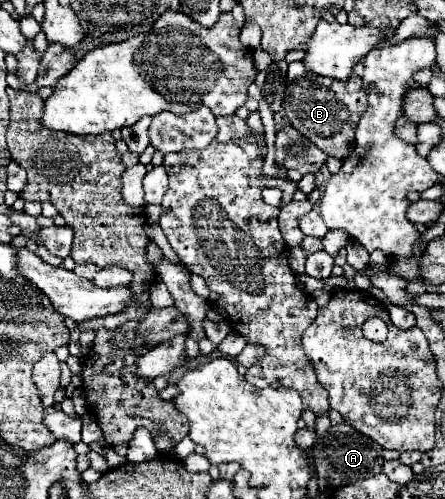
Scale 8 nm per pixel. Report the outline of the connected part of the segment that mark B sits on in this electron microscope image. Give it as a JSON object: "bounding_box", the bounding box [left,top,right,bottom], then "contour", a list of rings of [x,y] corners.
{"bounding_box":[282,63,366,159],"contour":[[[290,63],[286,99],[282,109],[292,127],[308,137],[316,147],[336,159],[346,159],[346,155],[352,151],[356,123],[366,109],[362,79],[358,75],[352,75],[348,81],[334,81],[330,77],[320,77],[306,71],[302,63]]]}

